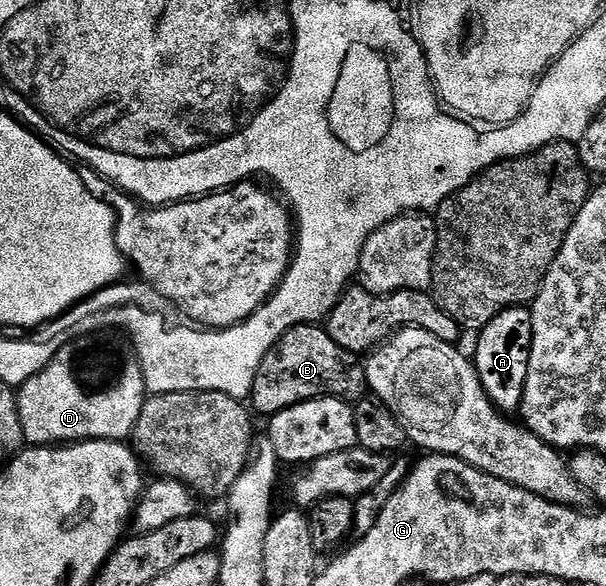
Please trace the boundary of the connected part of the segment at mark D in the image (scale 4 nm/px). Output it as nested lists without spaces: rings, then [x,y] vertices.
[[[90,335],[75,343],[63,342],[50,364],[17,388],[16,394],[26,443],[36,447],[88,443],[92,439],[129,440],[140,417],[140,409],[148,398],[144,373],[131,340],[118,335]]]

